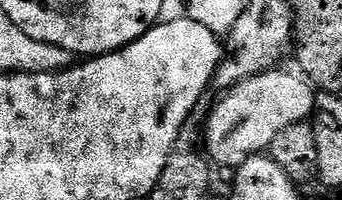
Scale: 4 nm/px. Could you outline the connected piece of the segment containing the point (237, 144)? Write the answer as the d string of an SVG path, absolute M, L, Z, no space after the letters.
M274 69L264 71L262 75L256 75L245 79L242 83L236 83L220 96L221 100L215 102L209 108L209 115L203 124L203 151L214 164L221 167L236 169L245 162L246 158L264 152L275 141L275 136L287 125L304 123L314 114L315 91L312 86L300 74L285 71L286 69Z

